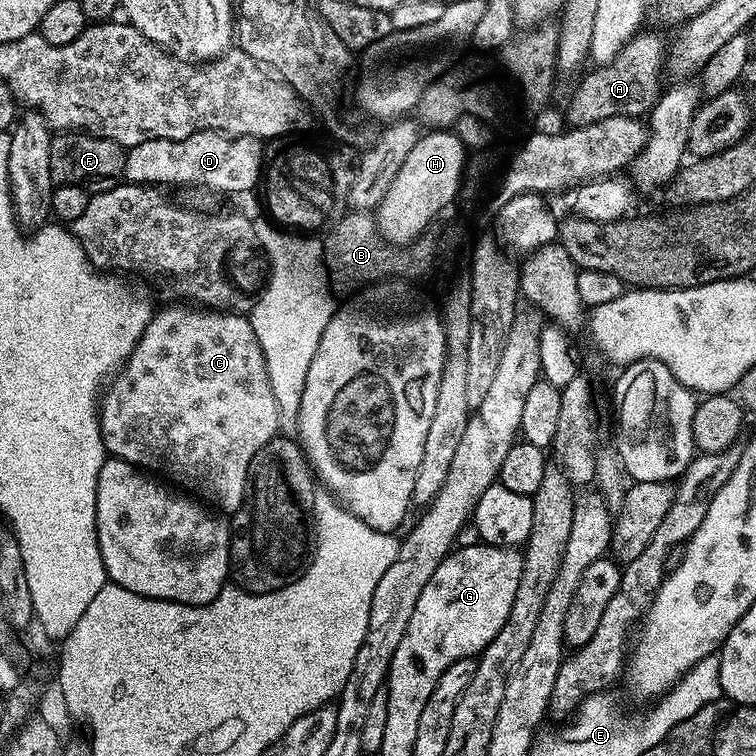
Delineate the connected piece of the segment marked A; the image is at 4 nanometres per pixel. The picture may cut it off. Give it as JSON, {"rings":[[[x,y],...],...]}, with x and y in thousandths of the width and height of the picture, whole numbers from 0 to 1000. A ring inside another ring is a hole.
{"rings":[[[848,40],[820,70],[817,70],[806,85],[787,89],[784,93],[774,94],[767,103],[767,112],[762,116],[754,136],[750,139],[751,153],[758,165],[784,164],[802,156],[813,153],[840,153],[852,156],[861,149],[862,143],[873,132],[873,123],[878,106],[878,53],[868,42]]]}

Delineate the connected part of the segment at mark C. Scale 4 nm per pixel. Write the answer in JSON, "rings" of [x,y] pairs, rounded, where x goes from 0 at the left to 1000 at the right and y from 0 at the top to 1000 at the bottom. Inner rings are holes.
{"rings":[[[217,407],[213,413],[208,411],[197,423],[184,452],[173,456],[172,464],[175,467],[171,471],[168,467],[167,475],[157,488],[160,492],[152,493],[152,497],[155,496],[153,504],[149,508],[147,504],[136,520],[132,537],[132,573],[135,574],[138,597],[144,604],[165,608],[183,622],[194,622],[197,626],[210,627],[213,631],[224,630],[229,635],[229,638],[226,636],[229,642],[239,640],[239,643],[233,643],[242,647],[245,652],[263,659],[271,668],[279,669],[292,679],[310,680],[317,672],[319,664],[323,663],[323,647],[328,643],[328,618],[336,601],[341,601],[341,595],[347,595],[369,573],[368,532],[362,532],[362,521],[357,516],[354,496],[349,489],[349,470],[341,458],[341,447],[336,442],[329,419],[310,413],[291,414],[284,410],[250,409]]]}

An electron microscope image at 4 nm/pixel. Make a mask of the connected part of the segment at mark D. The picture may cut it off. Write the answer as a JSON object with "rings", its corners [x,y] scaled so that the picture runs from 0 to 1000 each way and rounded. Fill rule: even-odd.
{"rings":[[[258,175],[239,185],[200,185],[168,197],[164,204],[164,238],[172,243],[218,246],[217,243],[255,243],[280,254],[328,254],[347,238],[348,201],[345,187],[333,180],[304,181],[290,175]]]}

